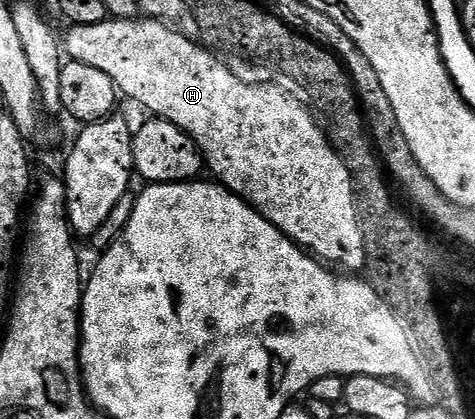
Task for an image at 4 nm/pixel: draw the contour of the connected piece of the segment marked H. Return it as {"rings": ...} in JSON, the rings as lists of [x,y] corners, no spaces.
{"rings":[[[109,17],[98,25],[72,25],[67,29],[68,36],[62,39],[63,54],[71,61],[82,61],[82,65],[102,69],[102,73],[114,81],[123,98],[125,95],[138,106],[145,107],[149,116],[178,125],[178,129],[194,141],[204,158],[205,168],[209,172],[212,170],[211,178],[219,186],[246,200],[270,221],[270,225],[286,233],[286,237],[325,264],[344,273],[364,271],[364,238],[360,232],[352,175],[346,169],[344,158],[332,148],[325,128],[307,106],[304,108],[280,87],[271,87],[268,83],[243,83],[223,63],[225,60],[219,54],[195,39],[187,39],[175,27],[159,19]]]}

